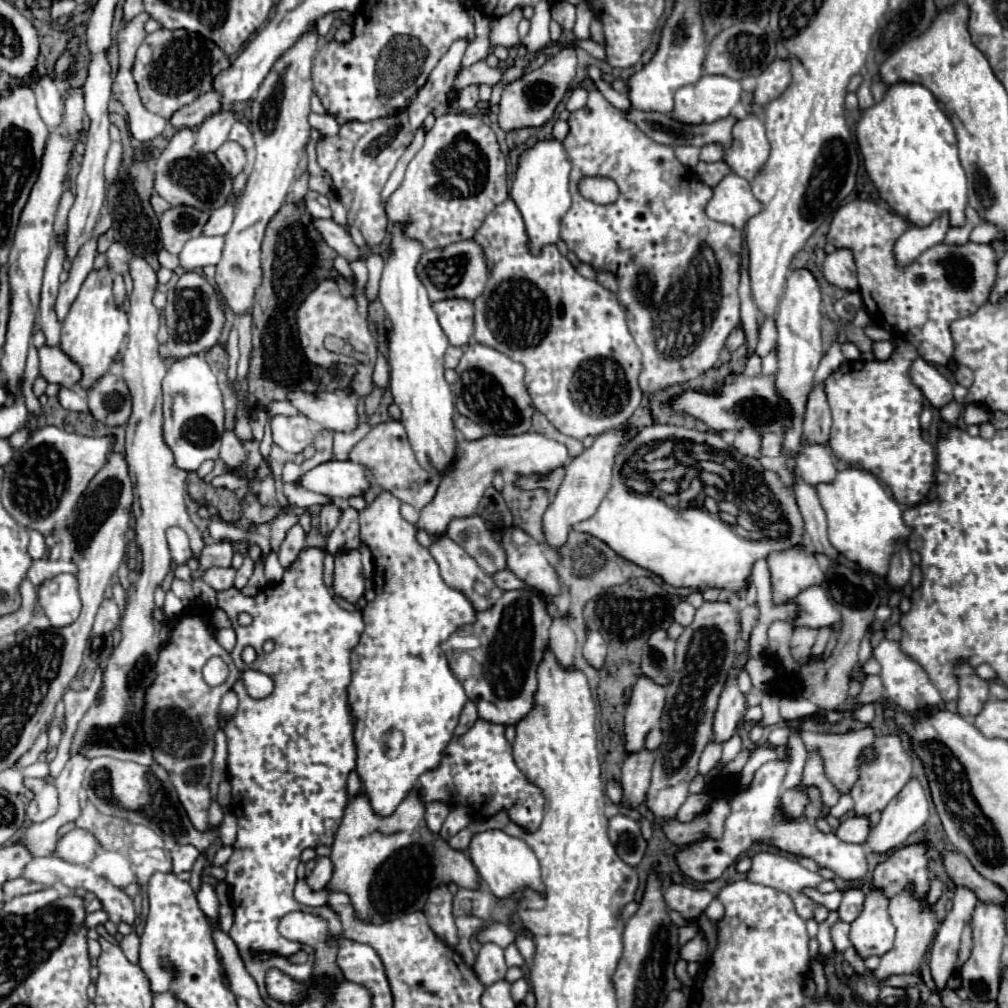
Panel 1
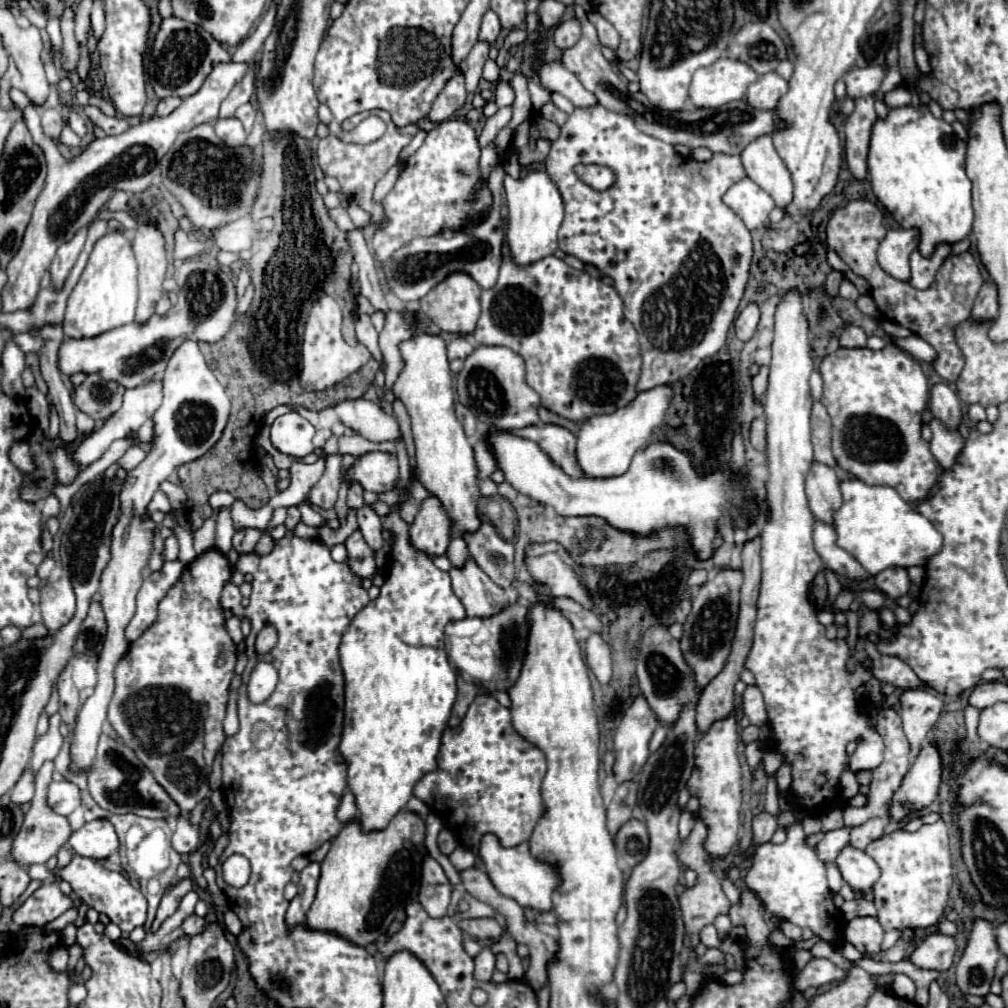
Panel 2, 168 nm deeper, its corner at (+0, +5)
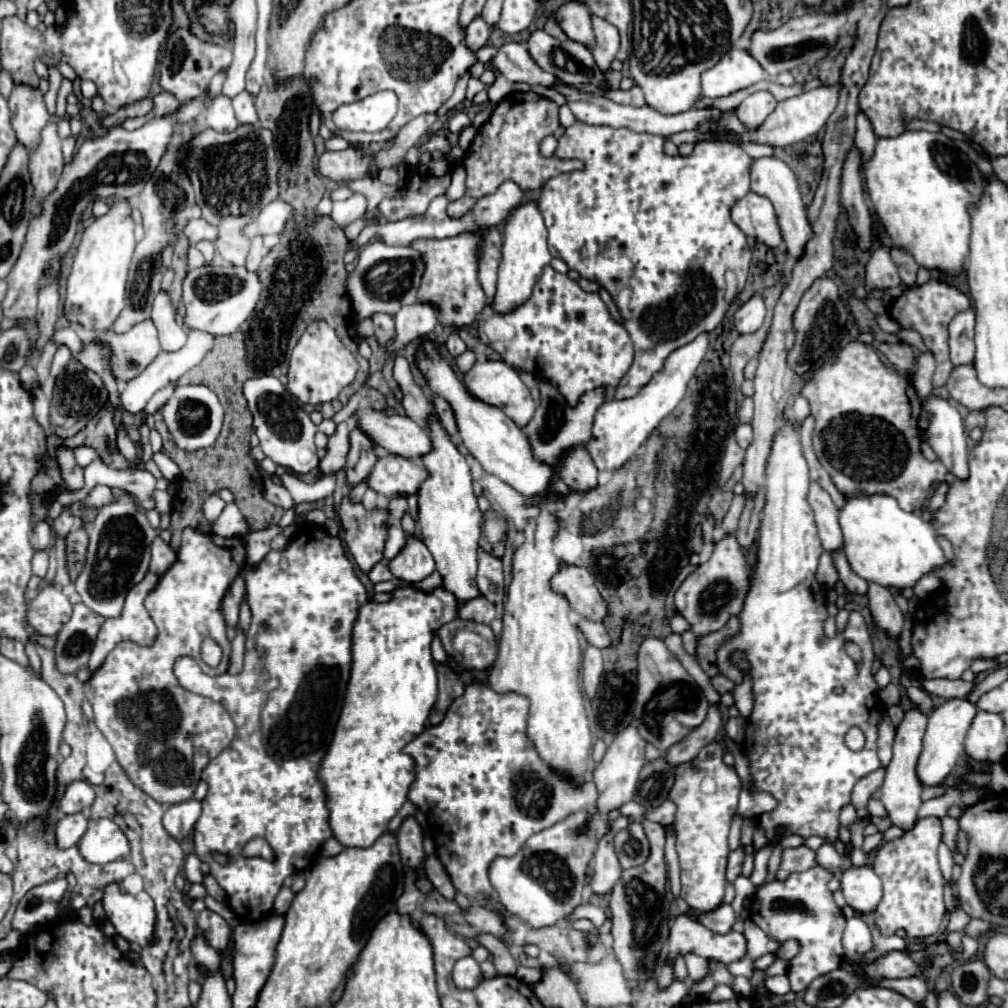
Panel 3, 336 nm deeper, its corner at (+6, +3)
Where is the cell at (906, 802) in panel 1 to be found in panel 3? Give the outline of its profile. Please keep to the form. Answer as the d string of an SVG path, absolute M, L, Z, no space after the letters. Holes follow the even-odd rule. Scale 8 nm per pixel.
M953 698L953 700L943 702L941 706L937 706L929 714L927 732L923 736L923 750L921 750L921 756L919 756L919 762L917 762L917 778L923 786L939 786L949 776L949 772L957 764L957 758L963 752L965 734L971 726L975 712L977 712L977 708L969 700Z

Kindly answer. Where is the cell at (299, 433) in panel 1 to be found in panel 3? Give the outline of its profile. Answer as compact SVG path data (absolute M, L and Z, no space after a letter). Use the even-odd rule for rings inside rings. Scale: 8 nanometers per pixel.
M261 376L247 380L243 386L245 398L253 412L255 434L259 436L259 446L267 458L279 466L289 466L299 474L311 472L319 464L317 448L313 442L317 426L311 422L309 414L299 406L297 398L291 396L275 376Z

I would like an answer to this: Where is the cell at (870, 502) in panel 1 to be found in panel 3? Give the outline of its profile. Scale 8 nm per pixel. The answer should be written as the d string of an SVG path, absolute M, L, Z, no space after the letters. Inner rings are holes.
M859 494L847 498L845 506L839 510L839 524L845 538L843 552L851 570L867 582L909 588L947 560L935 538L933 526L921 520L917 512L901 510L897 500L889 494Z

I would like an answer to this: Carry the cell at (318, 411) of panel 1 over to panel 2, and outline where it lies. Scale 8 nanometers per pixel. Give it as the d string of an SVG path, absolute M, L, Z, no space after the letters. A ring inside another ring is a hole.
M357 398L345 400L335 406L335 412L357 434L371 442L397 442L401 440L399 422L395 416L383 412L383 408L371 400Z

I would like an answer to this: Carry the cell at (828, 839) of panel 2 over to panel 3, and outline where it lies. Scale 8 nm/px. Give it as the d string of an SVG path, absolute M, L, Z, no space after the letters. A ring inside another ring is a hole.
M807 846L785 848L781 866L777 870L777 878L787 878L787 874L791 874L791 872L805 872L813 866L817 866L817 852L815 850L811 850Z

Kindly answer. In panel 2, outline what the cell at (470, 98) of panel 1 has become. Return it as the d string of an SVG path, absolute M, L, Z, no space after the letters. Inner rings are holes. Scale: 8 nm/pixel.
M479 40L469 56L463 60L463 76L465 76L465 86L467 86L467 92L475 92L479 80L481 80L481 70L483 70L483 64L487 60L487 54L489 54L489 48L491 44L485 44L485 40Z

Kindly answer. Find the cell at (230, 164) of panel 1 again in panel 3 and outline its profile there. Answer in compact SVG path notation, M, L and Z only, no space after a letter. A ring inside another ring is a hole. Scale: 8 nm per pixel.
M221 94L215 96L211 102L211 110L207 110L205 114L205 124L217 132L233 132L239 124L235 120L231 100L223 98Z

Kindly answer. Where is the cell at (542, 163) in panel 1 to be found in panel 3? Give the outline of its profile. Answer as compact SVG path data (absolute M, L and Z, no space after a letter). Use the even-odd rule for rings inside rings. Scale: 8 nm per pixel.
M535 200L521 202L507 218L503 232L503 258L499 264L497 294L493 298L493 308L497 312L509 312L531 296L531 290L541 276L543 268L549 264L551 254L547 248L547 228L539 204Z

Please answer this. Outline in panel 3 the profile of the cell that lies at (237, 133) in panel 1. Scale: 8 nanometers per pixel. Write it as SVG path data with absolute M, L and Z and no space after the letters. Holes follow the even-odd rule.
M243 92L243 94L233 98L233 110L235 110L239 124L257 124L253 96L249 92Z

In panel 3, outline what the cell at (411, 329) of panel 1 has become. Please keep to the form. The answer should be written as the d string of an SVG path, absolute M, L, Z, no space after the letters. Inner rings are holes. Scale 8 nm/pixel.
M433 412L427 416L427 434L431 438L431 452L421 456L423 466L429 476L421 484L419 496L419 530L425 546L435 558L435 568L443 576L443 586L455 594L457 600L475 598L479 594L475 586L475 570L477 570L477 546L481 536L481 510L477 506L477 496L473 494L473 478L471 468L465 456L451 442L447 430L443 428L439 416Z

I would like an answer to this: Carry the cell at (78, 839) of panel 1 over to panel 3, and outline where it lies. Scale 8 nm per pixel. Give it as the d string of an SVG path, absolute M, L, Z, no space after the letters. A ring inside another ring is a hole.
M107 818L93 820L81 840L77 842L79 854L93 864L107 864L129 854L129 844L119 826Z

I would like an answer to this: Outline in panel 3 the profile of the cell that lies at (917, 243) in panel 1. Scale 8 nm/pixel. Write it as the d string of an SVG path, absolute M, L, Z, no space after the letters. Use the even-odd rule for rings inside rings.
M881 244L873 250L867 262L867 288L891 288L899 286L901 278L891 258L891 244Z

